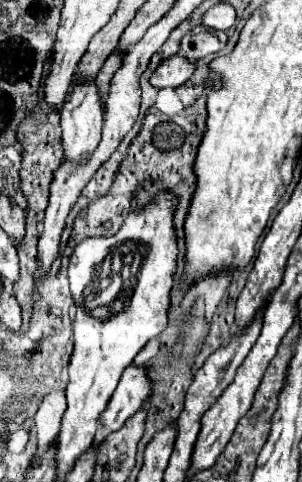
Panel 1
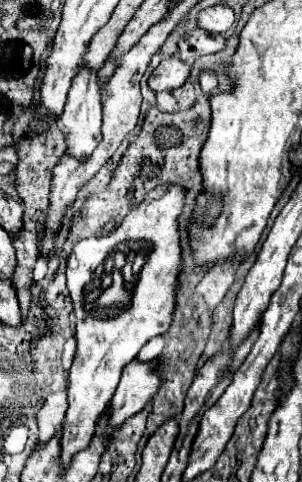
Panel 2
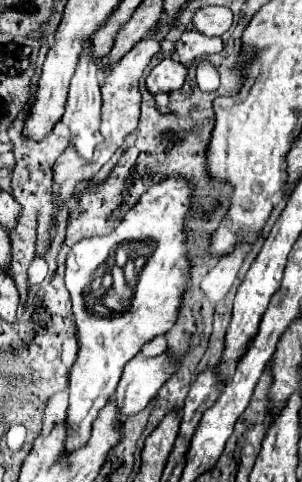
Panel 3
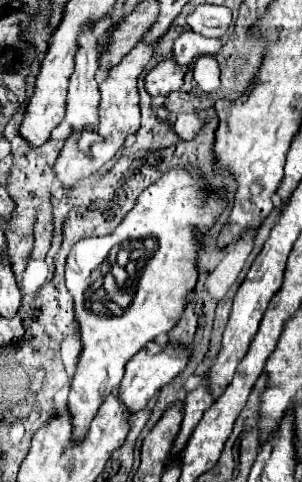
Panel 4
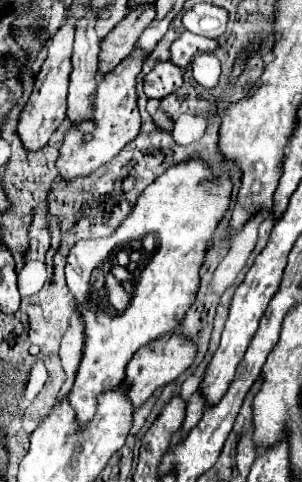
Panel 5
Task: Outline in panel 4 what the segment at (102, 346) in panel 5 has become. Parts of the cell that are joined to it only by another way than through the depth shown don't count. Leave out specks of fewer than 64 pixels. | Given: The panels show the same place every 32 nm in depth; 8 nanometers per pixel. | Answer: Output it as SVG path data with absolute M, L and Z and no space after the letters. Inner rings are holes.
M170 170L138 196L136 206L124 216L124 220L112 234L100 238L84 238L72 246L66 258L66 288L74 298L74 314L82 340L82 352L72 374L72 388L68 396L72 444L80 444L80 440L84 440L100 404L112 392L118 390L118 398L124 402L126 412L134 414L142 410L164 384L168 384L180 370L184 370L188 362L188 350L168 344L160 354L150 356L142 348L158 334L170 332L180 320L182 310L186 308L186 294L194 288L196 282L196 244L202 240L206 228L214 224L224 206L226 202L220 196L202 200L200 182L196 174L192 174L192 170Z

